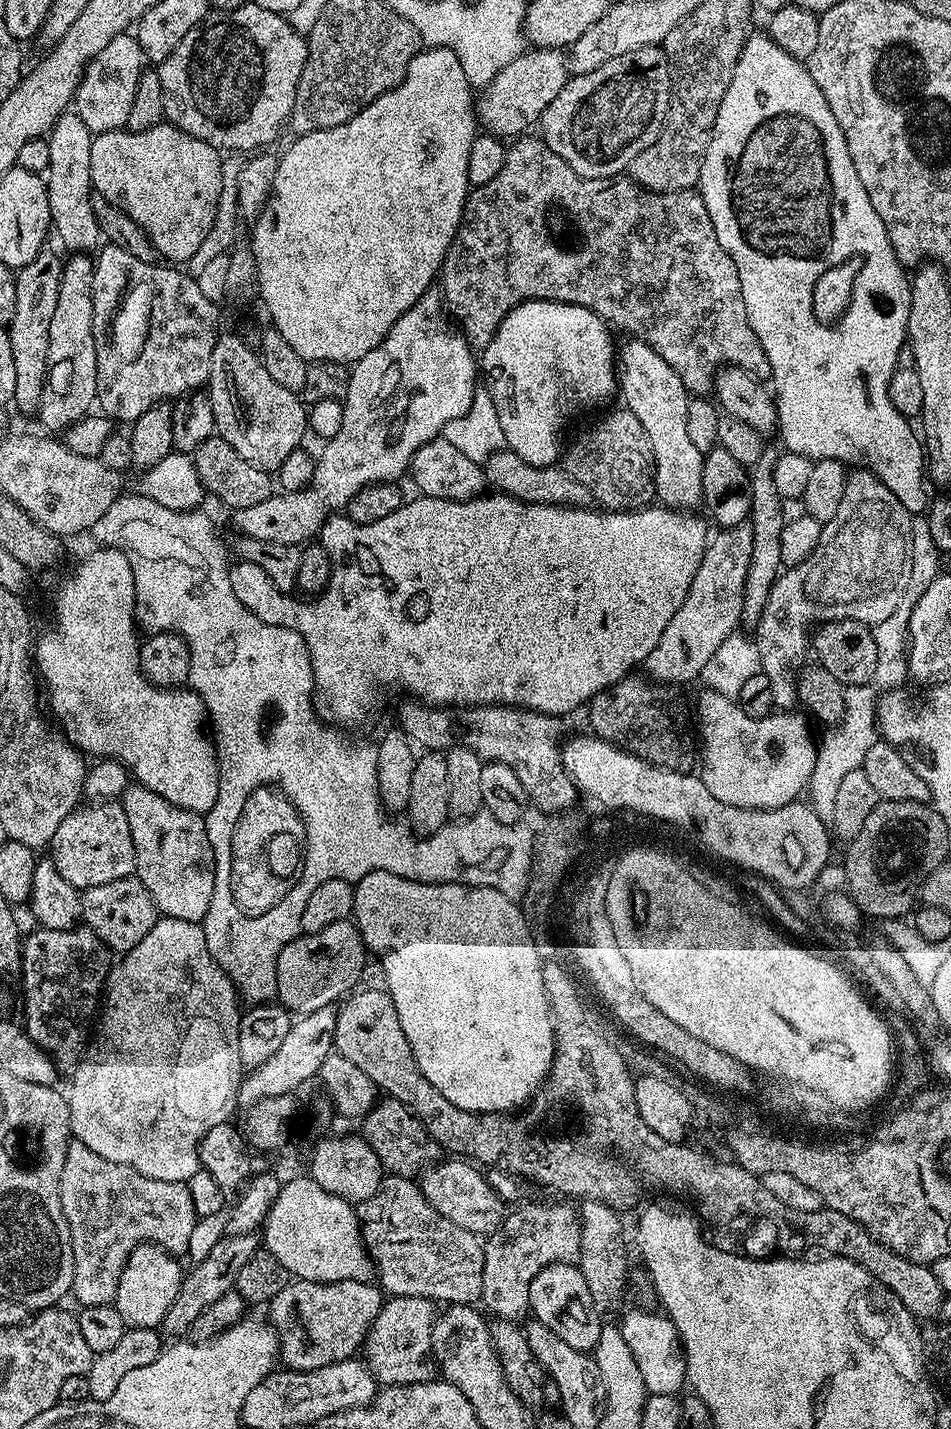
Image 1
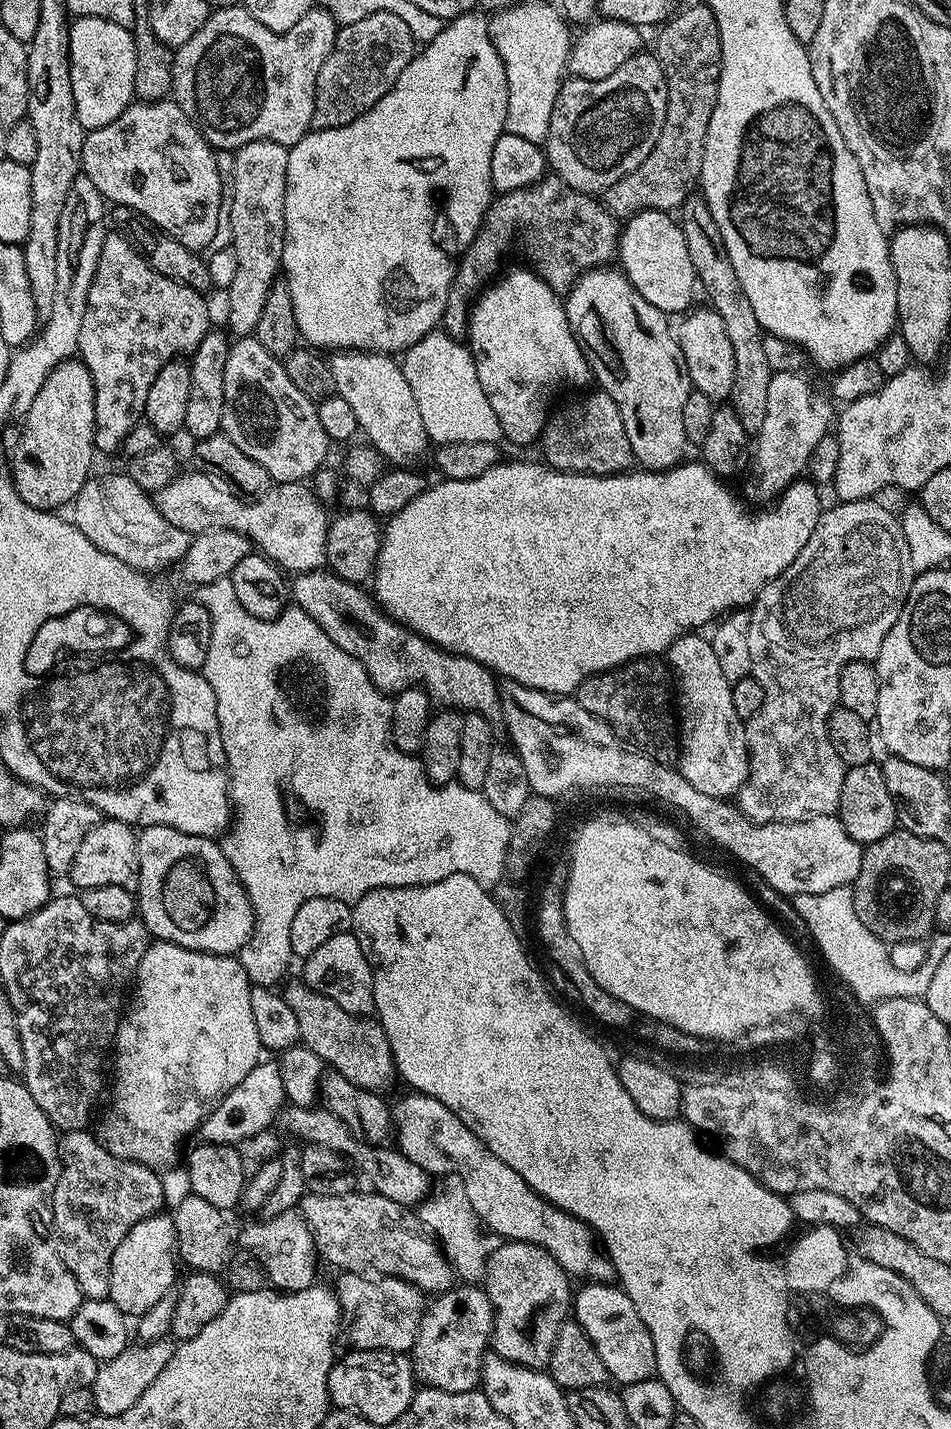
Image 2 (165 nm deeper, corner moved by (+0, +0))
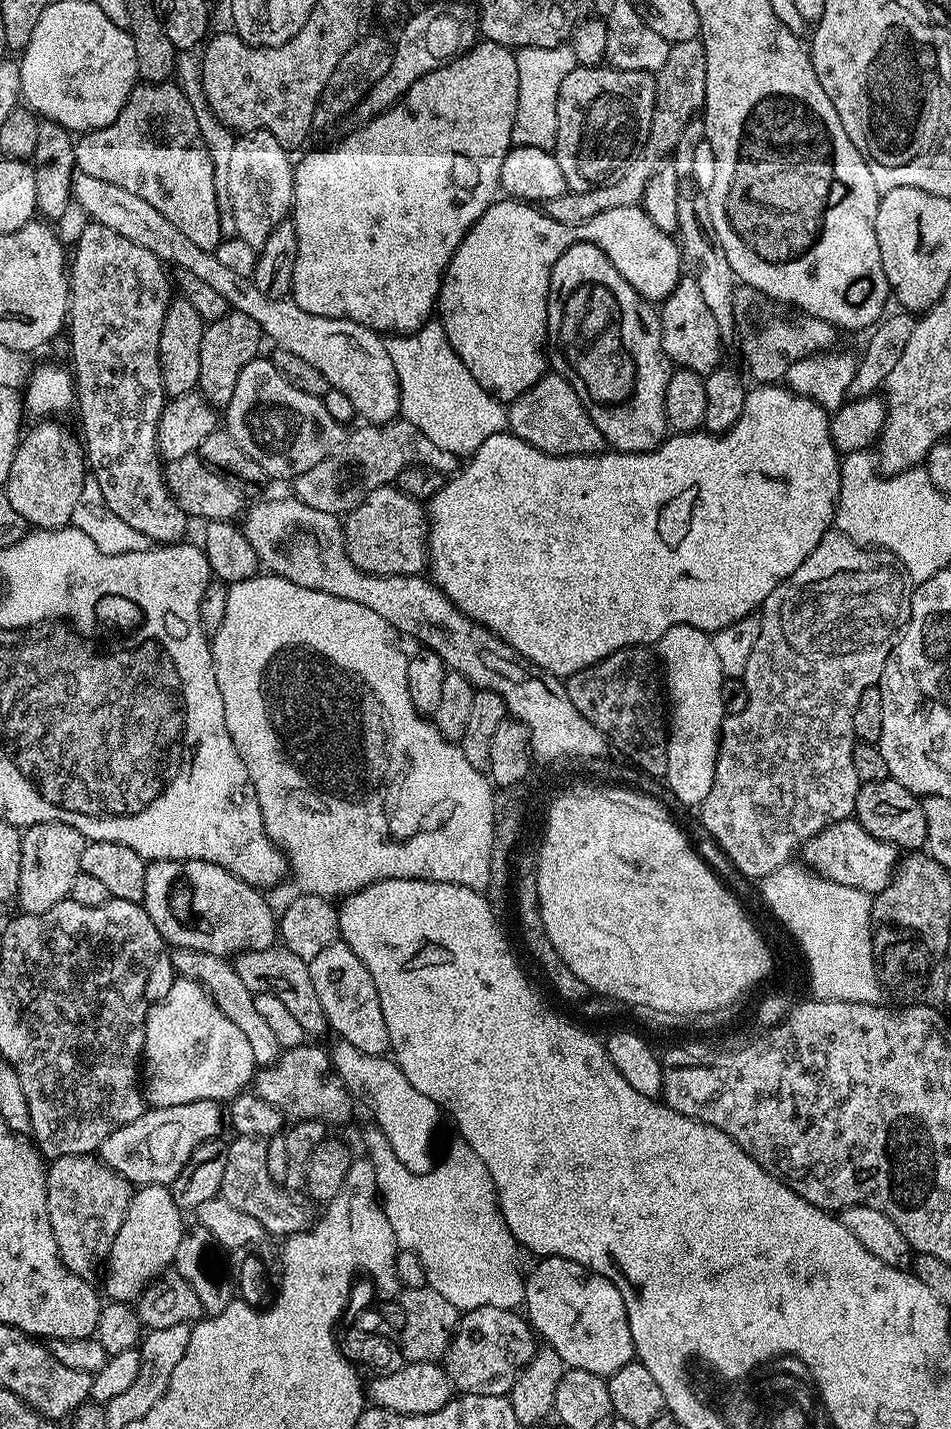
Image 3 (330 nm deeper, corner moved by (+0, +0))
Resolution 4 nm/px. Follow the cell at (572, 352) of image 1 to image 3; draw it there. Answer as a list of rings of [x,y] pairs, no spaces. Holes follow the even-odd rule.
[[[511,198],[497,199],[485,210],[482,218],[470,226],[441,279],[435,311],[446,330],[446,338],[454,354],[462,358],[466,370],[474,374],[474,382],[501,402],[517,400],[546,374],[550,274],[554,262],[558,262],[564,253],[560,249],[560,240],[568,240],[568,232],[560,232],[562,225],[531,203]]]

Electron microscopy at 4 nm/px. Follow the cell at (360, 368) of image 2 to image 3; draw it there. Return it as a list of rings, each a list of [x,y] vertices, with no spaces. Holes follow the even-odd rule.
[[[77,171],[72,178],[72,196],[75,205],[80,206],[91,221],[150,250],[150,254],[158,257],[161,264],[173,264],[173,269],[202,278],[202,282],[208,283],[213,290],[218,290],[218,294],[222,294],[222,298],[226,298],[231,311],[254,318],[261,333],[267,339],[269,336],[275,347],[298,354],[298,358],[310,362],[310,366],[315,366],[324,375],[329,388],[342,390],[342,394],[350,398],[361,421],[389,424],[400,416],[400,383],[381,333],[353,320],[310,314],[291,298],[258,290],[251,278],[233,274],[223,262],[218,262],[215,252],[194,246],[194,242],[190,242],[190,238],[186,238],[186,234],[182,234],[182,230],[173,226],[159,210],[154,210],[150,202],[138,198],[138,194],[130,194],[130,190],[122,190],[122,186],[114,186],[114,182],[105,182]]]

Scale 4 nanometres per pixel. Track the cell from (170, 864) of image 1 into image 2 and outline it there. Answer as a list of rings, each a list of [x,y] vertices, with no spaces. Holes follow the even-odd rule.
[[[170,826],[140,828],[136,845],[140,867],[138,916],[144,927],[148,929],[149,937],[219,956],[239,953],[252,937],[252,932],[256,929],[256,919],[252,913],[250,898],[234,866],[230,866],[223,847],[211,836],[186,834]]]

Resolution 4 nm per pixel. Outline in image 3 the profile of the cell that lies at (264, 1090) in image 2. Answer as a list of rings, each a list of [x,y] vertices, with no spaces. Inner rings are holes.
[[[199,1100],[182,1106],[149,1107],[134,1122],[114,1130],[102,1142],[98,1155],[110,1170],[122,1174],[134,1186],[163,1184],[171,1186],[174,1178],[182,1174],[182,1166],[208,1140],[217,1139],[226,1128],[226,1112],[217,1101]]]

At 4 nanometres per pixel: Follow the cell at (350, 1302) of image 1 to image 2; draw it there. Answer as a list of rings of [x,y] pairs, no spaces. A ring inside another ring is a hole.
[[[340,1272],[337,1275],[334,1291],[340,1303],[341,1313],[352,1325],[348,1328],[348,1336],[356,1350],[376,1350],[372,1348],[385,1348],[388,1354],[408,1354],[418,1338],[420,1323],[426,1311],[426,1296],[420,1289],[405,1280],[395,1280],[392,1276],[383,1278],[369,1278],[359,1276],[353,1272]]]

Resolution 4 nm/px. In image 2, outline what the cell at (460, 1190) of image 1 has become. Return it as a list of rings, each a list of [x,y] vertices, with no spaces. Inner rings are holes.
[[[288,1104],[281,1108],[280,1113],[276,1116],[275,1127],[285,1137],[288,1135],[293,1136],[296,1140],[304,1140],[296,1142],[326,1146],[340,1153],[341,1156],[351,1161],[357,1173],[360,1171],[372,1183],[369,1184],[371,1191],[376,1192],[379,1196],[390,1198],[390,1202],[398,1202],[405,1206],[418,1206],[430,1195],[434,1180],[426,1170],[422,1170],[421,1166],[412,1162],[395,1147],[388,1148],[389,1146],[384,1144],[370,1144],[367,1140],[361,1140],[348,1129],[346,1122],[342,1122],[342,1118],[338,1118],[338,1114],[334,1114],[326,1107],[303,1108],[297,1104]]]

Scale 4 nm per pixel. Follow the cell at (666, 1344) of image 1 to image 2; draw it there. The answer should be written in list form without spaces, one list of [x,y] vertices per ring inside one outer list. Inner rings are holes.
[[[584,1282],[579,1286],[574,1292],[574,1320],[586,1330],[590,1342],[594,1342],[594,1350],[598,1350],[598,1358],[602,1358],[609,1377],[620,1386],[653,1379],[656,1376],[654,1338],[650,1338],[650,1330],[638,1318],[638,1310],[634,1310],[634,1302],[630,1302],[624,1289],[612,1282]]]

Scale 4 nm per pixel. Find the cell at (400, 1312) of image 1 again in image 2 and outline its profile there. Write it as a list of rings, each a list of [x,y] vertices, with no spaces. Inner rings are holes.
[[[464,1282],[448,1289],[446,1294],[435,1297],[436,1300],[427,1305],[424,1317],[418,1330],[418,1338],[413,1346],[410,1359],[416,1379],[421,1385],[438,1390],[446,1390],[454,1394],[474,1392],[480,1388],[480,1371],[484,1365],[484,1357],[489,1355],[492,1343],[492,1327],[496,1325],[496,1311],[483,1287]]]

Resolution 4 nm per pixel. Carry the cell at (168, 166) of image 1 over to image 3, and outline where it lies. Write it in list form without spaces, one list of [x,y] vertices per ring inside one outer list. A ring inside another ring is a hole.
[[[175,82],[137,83],[130,98],[126,98],[126,106],[122,106],[122,114],[118,114],[110,126],[83,133],[75,145],[79,171],[105,182],[114,182],[114,186],[122,186],[122,190],[130,190],[130,194],[138,194],[138,198],[150,202],[154,210],[159,210],[173,226],[178,226],[178,230],[182,230],[182,234],[186,234],[194,246],[215,252],[222,237],[220,206],[214,186],[214,162],[210,158],[210,150],[206,150],[202,130],[198,130],[194,106],[190,106],[186,94],[182,94]]]

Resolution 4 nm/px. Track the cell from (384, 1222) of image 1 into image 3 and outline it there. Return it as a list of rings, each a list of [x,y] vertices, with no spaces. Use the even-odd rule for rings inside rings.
[[[236,1136],[233,1141],[228,1144],[226,1170],[222,1174],[220,1196],[223,1200],[230,1202],[230,1206],[258,1218],[269,1237],[284,1238],[295,1232],[303,1232],[313,1223],[313,1205],[307,1199],[299,1200],[301,1197],[297,1193],[289,1192],[274,1178],[270,1178],[270,1170],[266,1170],[268,1140],[262,1136]]]

